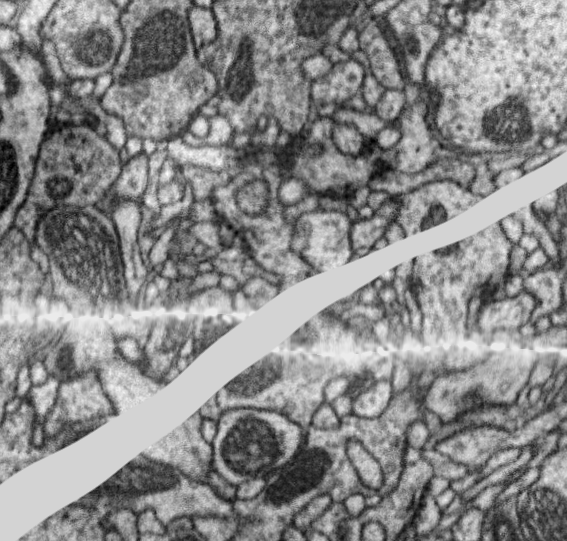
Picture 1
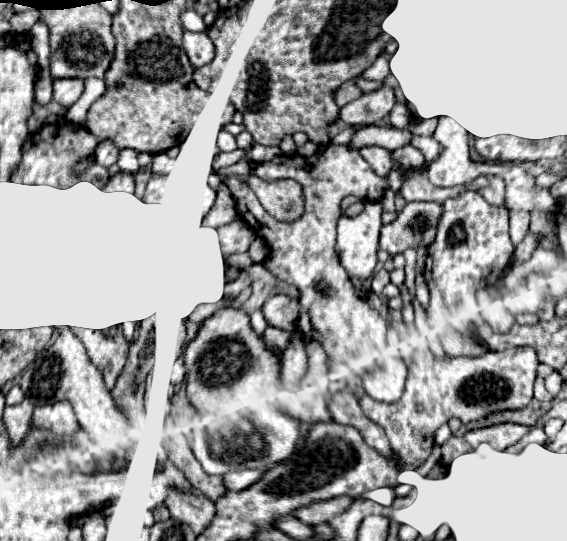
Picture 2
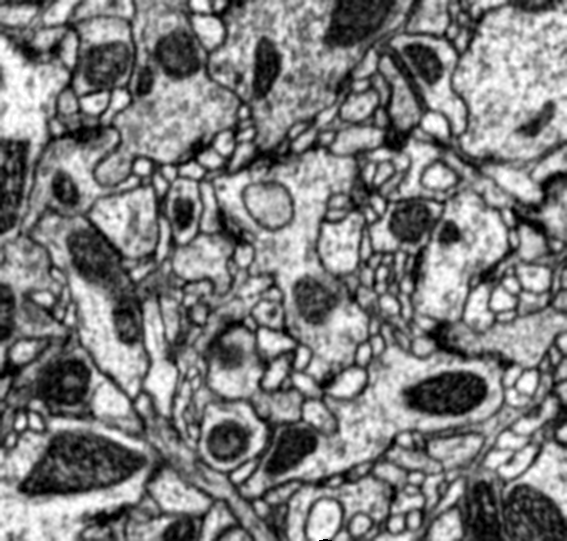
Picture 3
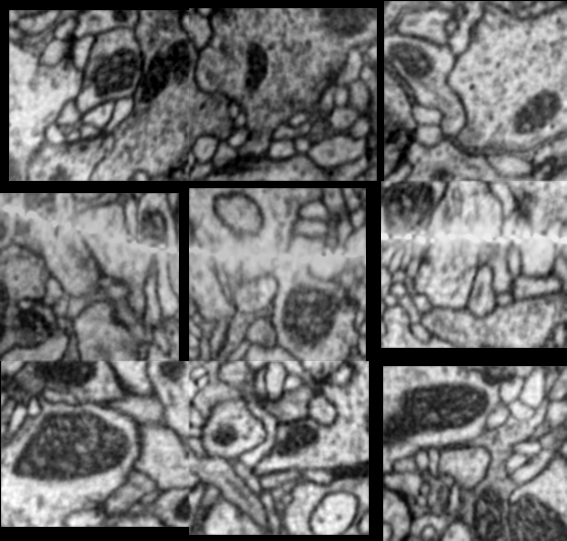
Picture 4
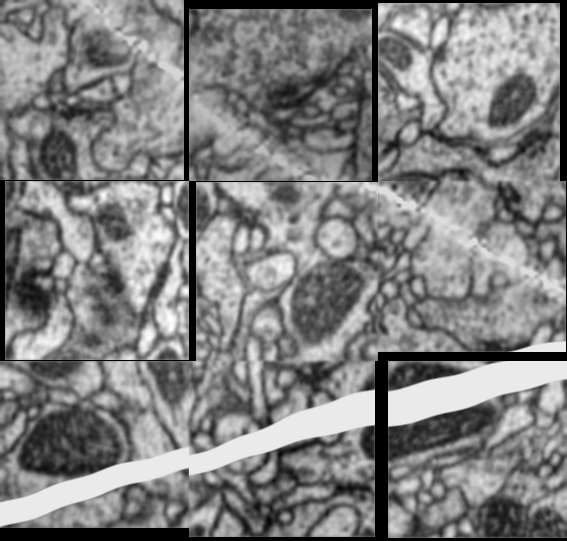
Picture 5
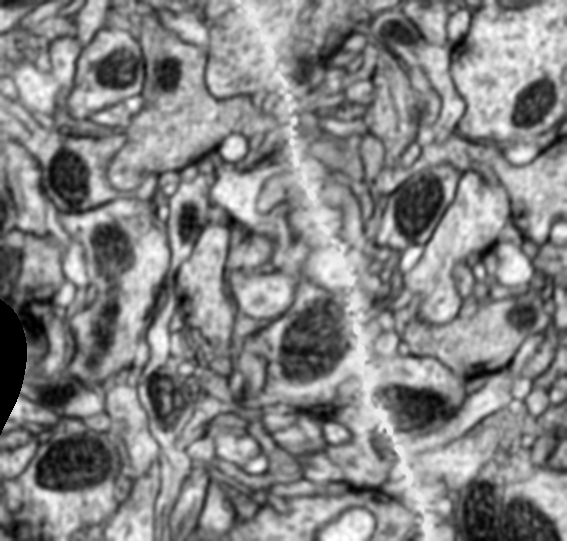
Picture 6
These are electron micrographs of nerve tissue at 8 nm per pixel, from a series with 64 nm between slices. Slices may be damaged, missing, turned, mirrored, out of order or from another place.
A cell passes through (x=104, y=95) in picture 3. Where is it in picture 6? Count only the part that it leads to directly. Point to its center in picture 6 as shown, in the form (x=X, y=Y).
(x=117, y=116)

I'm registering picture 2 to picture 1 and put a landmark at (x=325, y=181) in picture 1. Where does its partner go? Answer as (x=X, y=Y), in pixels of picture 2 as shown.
(x=354, y=188)

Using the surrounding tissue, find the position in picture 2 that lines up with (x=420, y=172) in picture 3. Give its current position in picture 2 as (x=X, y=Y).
(x=432, y=173)

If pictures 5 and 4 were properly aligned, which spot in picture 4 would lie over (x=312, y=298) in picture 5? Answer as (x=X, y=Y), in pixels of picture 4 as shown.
(x=299, y=322)

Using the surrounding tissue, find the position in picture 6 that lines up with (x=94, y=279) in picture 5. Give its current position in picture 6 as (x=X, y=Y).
(x=94, y=306)

